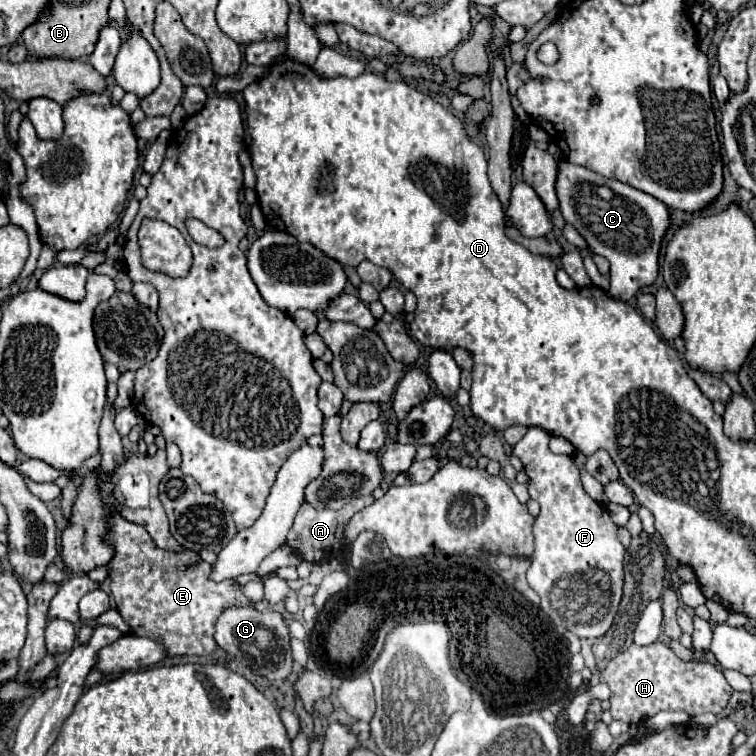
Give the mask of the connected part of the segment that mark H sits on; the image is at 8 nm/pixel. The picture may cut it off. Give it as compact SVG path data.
M665 643L647 647L631 645L619 653L603 671L611 690L610 705L613 719L635 725L659 711L687 711L691 717L711 711L719 715L733 693L725 677L709 663L685 663Z

